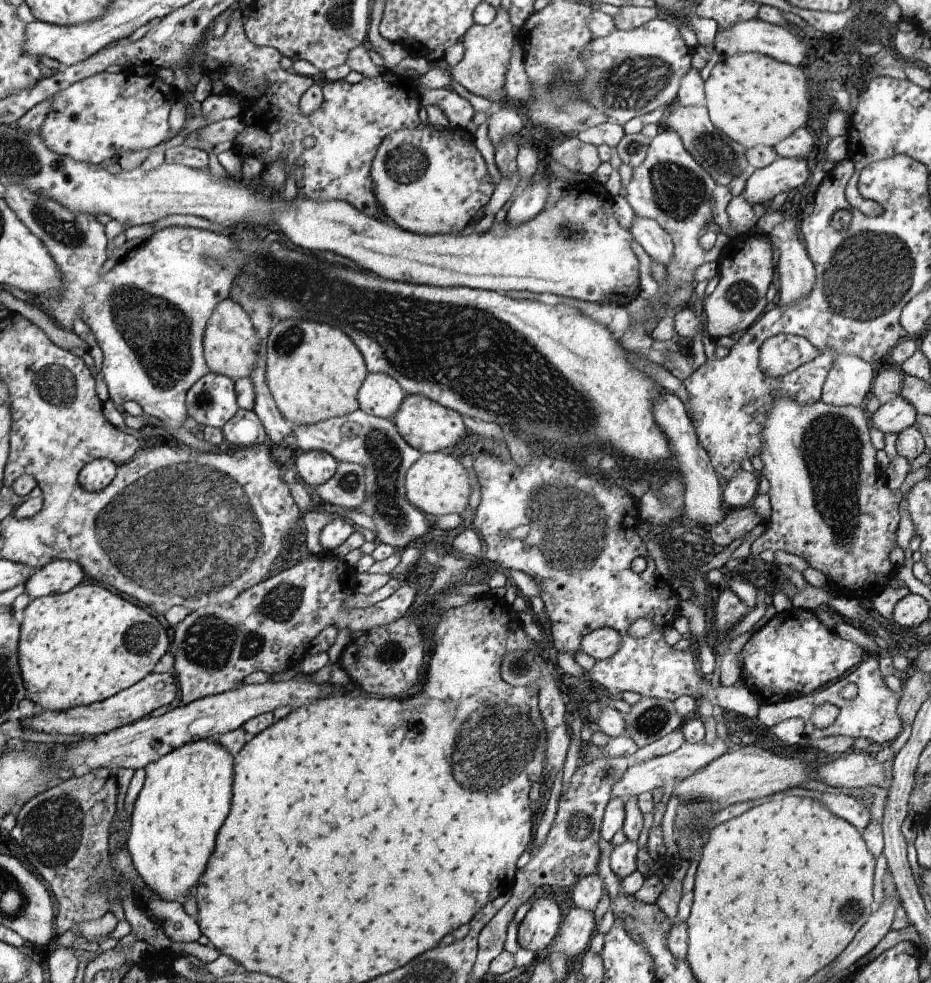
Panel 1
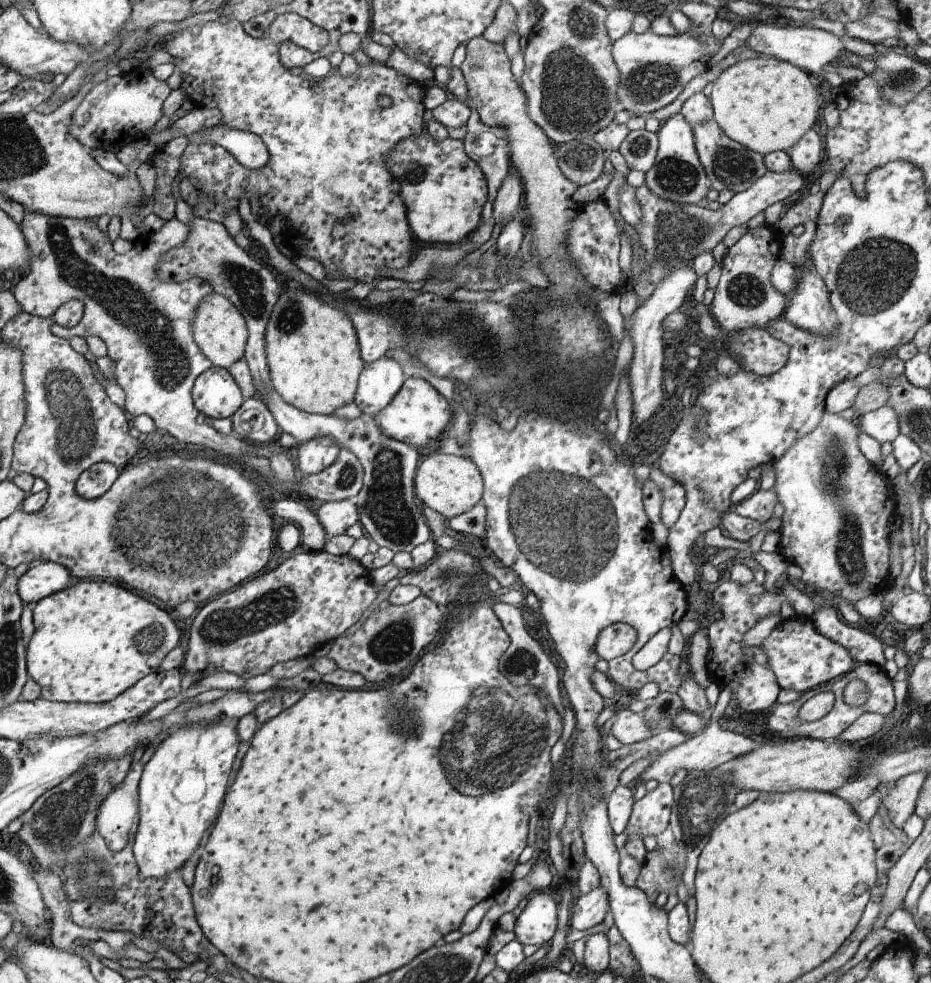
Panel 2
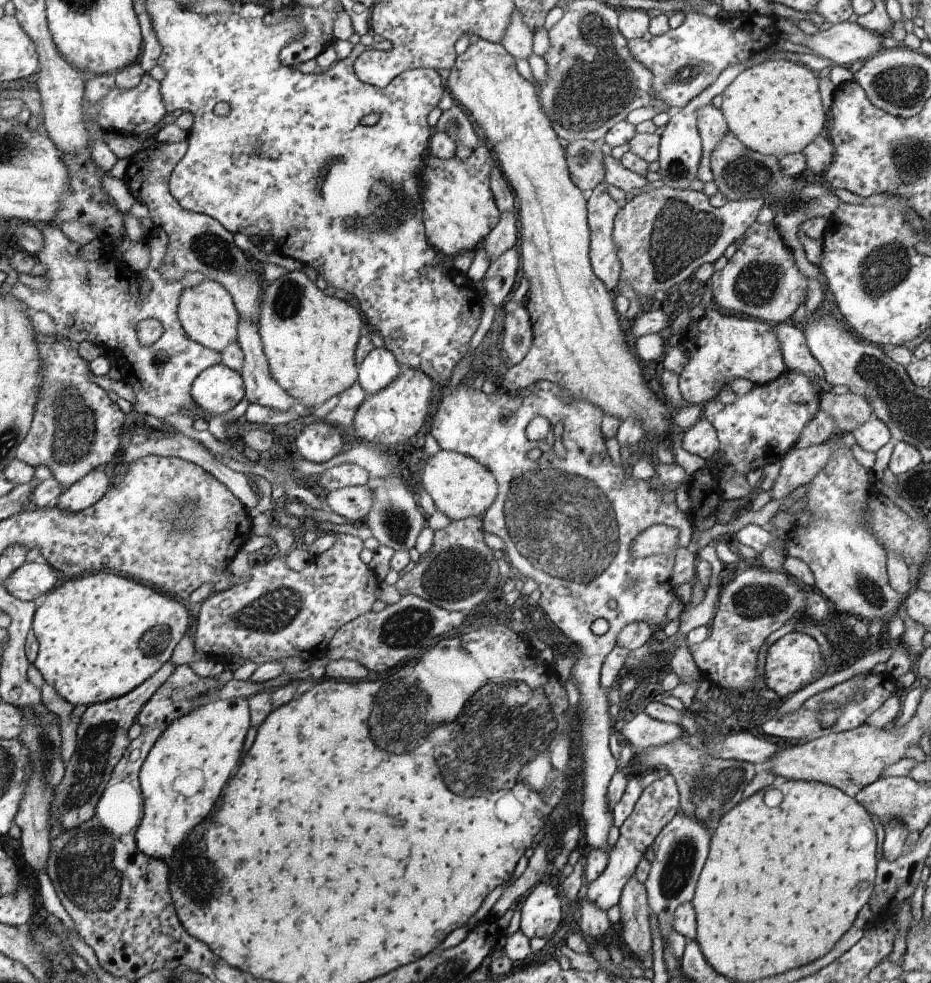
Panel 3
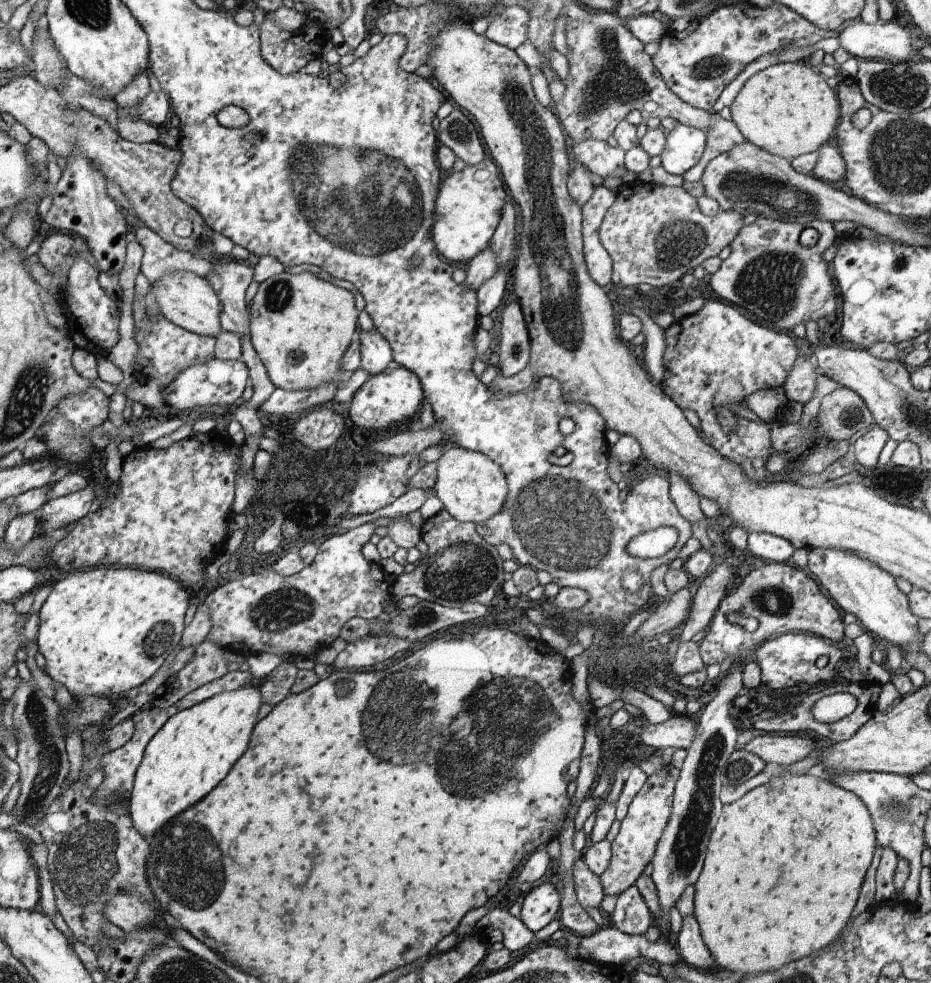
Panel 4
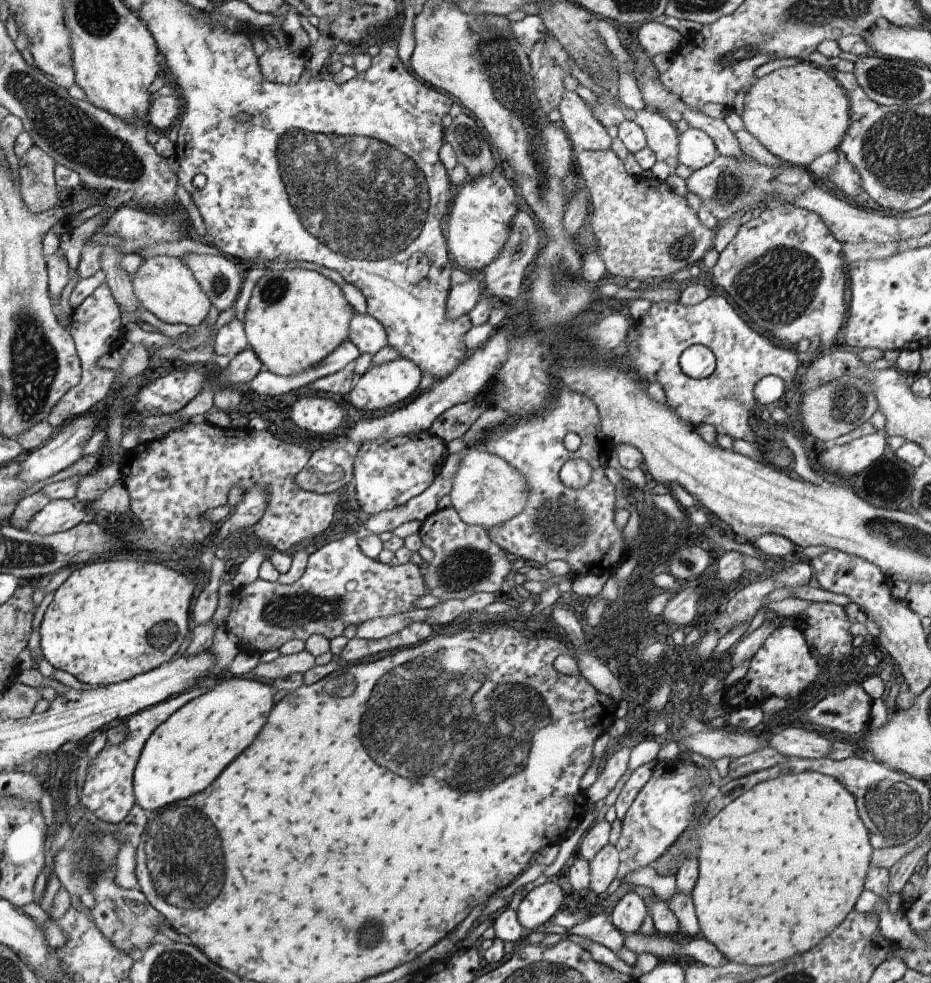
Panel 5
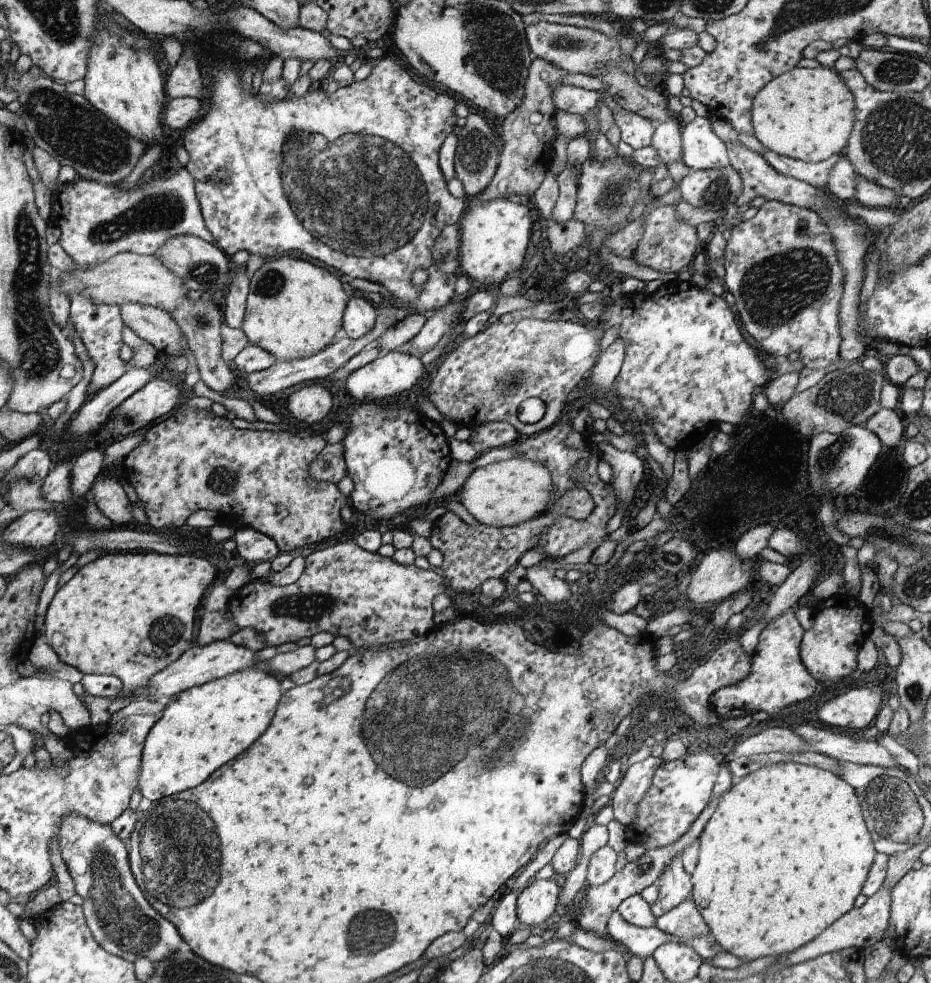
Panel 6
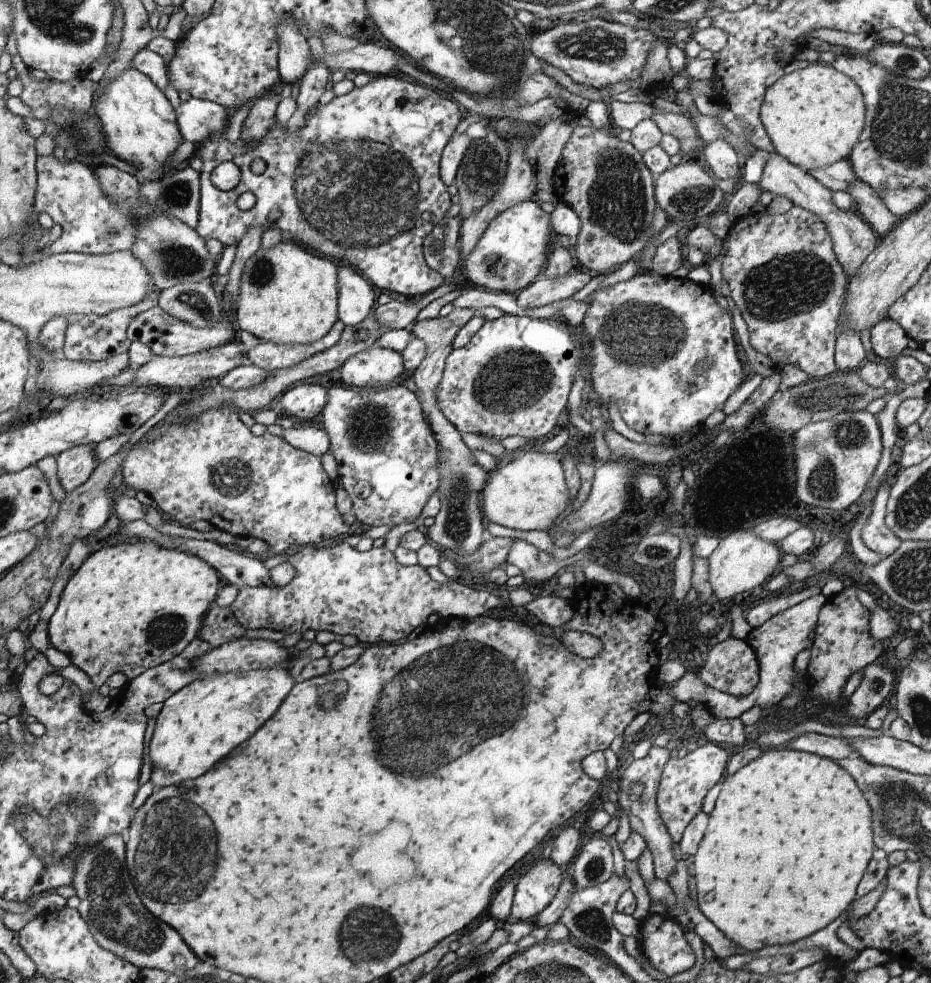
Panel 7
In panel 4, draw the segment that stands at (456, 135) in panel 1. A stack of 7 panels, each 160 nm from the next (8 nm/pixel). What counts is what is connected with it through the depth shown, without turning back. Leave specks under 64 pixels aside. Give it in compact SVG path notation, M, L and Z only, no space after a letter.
M486 156L478 165L467 165L461 172L447 169L443 187L435 203L432 233L439 254L465 267L492 241L501 220L502 210L511 200L497 165Z

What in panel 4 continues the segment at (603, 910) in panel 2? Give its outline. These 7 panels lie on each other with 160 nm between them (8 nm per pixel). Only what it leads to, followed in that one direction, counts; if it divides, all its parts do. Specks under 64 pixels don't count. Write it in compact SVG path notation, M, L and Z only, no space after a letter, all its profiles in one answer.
M672 763L662 766L657 773L650 775L638 794L632 799L627 815L621 820L619 833L611 842L611 861L608 868L599 876L604 894L619 895L634 885L644 868L653 861L658 841L669 821L673 794L679 777L679 770Z

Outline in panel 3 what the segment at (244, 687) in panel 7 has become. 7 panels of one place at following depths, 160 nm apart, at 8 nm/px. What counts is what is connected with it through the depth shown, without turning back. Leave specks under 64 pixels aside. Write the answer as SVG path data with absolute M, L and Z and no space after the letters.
M246 697L217 698L169 723L139 773L144 816L136 830L136 842L141 851L164 859L184 845L192 828L210 815L210 808L220 798L224 784L242 756L248 728L250 712Z

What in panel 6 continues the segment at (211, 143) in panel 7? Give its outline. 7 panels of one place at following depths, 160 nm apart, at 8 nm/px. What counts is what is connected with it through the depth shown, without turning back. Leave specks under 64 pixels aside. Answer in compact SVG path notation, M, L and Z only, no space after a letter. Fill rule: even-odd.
M197 42L197 45L199 45L202 63L213 67L212 97L206 114L190 125L186 134L182 136L182 144L190 154L190 162L186 168L195 180L195 193L199 200L201 213L206 228L216 240L215 244L230 257L240 250L246 250L250 255L260 254L260 256L264 256L265 260L284 256L282 252L306 254L306 258L320 260L320 262L324 262L324 266L334 268L350 278L366 278L370 282L383 286L396 300L401 300L406 304L406 307L402 308L409 310L408 306L414 306L414 309L410 311L412 315L426 314L426 312L430 315L434 312L432 309L439 309L440 306L447 305L448 300L454 296L454 282L456 282L458 274L444 274L436 268L435 264L432 264L426 268L426 282L422 286L417 286L410 282L410 270L412 270L410 262L416 262L416 254L418 254L416 246L420 246L420 250L426 250L426 252L420 252L420 260L426 258L426 262L430 262L430 246L434 244L435 238L445 226L459 224L466 208L468 208L467 198L454 198L448 192L448 184L446 184L442 170L438 166L438 150L444 140L448 138L448 134L454 132L454 122L457 118L454 114L454 106L457 103L454 102L454 98L448 94L440 94L440 92L432 90L430 86L412 80L412 76L398 62L394 62L391 56L385 54L372 63L371 73L365 79L354 81L345 87L339 87L335 92L326 93L324 90L309 89L307 93L295 100L286 98L288 100L272 99L268 101L258 93L252 94L251 89L249 91L242 90L240 77L243 66L236 64L234 58L228 58L226 54L218 52L214 46L206 46L204 53L201 53L201 45L205 45L205 42ZM219 169L226 169L230 172L230 182L224 184L222 188L216 188L214 181L212 181Z

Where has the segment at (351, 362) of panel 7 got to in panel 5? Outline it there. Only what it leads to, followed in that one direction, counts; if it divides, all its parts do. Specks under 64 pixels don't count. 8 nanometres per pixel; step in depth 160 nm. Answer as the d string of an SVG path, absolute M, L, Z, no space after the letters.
M399 357L387 363L370 366L349 392L349 402L357 409L371 410L374 413L374 410L384 410L408 400L418 390L418 382L420 382L419 366L407 358Z

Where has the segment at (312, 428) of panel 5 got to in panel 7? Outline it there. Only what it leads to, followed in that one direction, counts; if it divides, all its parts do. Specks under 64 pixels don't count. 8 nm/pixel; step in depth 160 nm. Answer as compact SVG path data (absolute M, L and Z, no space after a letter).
M300 384L283 392L277 411L300 420L316 418L327 404L327 389L318 384Z

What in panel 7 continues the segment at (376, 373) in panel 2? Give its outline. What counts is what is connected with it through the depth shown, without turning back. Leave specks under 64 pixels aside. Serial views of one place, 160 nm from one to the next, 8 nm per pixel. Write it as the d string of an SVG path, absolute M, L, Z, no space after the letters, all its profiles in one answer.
M348 264L339 266L338 314L345 326L358 328L376 305L378 291Z

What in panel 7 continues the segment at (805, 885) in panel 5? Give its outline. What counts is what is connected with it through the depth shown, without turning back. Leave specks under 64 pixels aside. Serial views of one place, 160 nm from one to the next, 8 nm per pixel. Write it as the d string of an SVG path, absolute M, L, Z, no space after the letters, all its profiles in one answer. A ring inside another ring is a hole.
M787 745L780 746L780 748L775 747L764 752L760 758L752 760L750 764L739 768L734 774L726 775L721 780L720 794L717 796L714 808L708 813L708 824L698 850L694 855L694 862L691 864L694 867L690 871L690 879L696 905L701 910L701 913L734 944L740 944L747 950L759 950L772 944L788 944L810 936L826 927L835 918L838 918L857 898L858 883L862 880L864 871L875 849L872 842L871 808L872 806L867 801L865 794L851 777L851 774L835 760L821 757L814 753L794 750ZM742 920L746 920L744 926L740 924ZM756 922L764 922L764 924L770 922L770 926L764 928L764 932L766 932L770 942L766 942L766 936L760 940ZM740 928L748 928L748 930L742 934Z

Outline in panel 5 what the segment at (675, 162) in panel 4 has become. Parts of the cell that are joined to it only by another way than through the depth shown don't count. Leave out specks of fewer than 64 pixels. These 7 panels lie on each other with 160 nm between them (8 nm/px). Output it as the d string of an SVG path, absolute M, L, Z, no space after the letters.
M689 127L679 134L678 165L684 164L690 170L697 171L714 162L717 156L716 145L706 132Z

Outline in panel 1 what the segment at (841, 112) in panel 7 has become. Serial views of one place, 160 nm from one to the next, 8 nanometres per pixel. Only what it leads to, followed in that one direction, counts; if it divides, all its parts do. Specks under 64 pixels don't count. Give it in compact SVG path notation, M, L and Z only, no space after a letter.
M762 53L723 56L705 81L705 106L718 132L727 134L732 141L740 143L746 150L755 146L775 147L799 128L806 127L810 116L810 95L806 87L808 77L809 69L780 62Z

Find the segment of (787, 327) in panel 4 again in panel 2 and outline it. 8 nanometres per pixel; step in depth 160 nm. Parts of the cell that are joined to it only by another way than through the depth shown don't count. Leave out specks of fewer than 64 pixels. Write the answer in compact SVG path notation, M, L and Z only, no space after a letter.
M765 224L748 229L742 237L728 249L722 260L722 274L716 286L709 314L720 325L723 332L741 331L748 327L764 329L774 320L782 317L787 307L786 295L780 293L770 281L770 272L779 259L784 234L773 226Z

